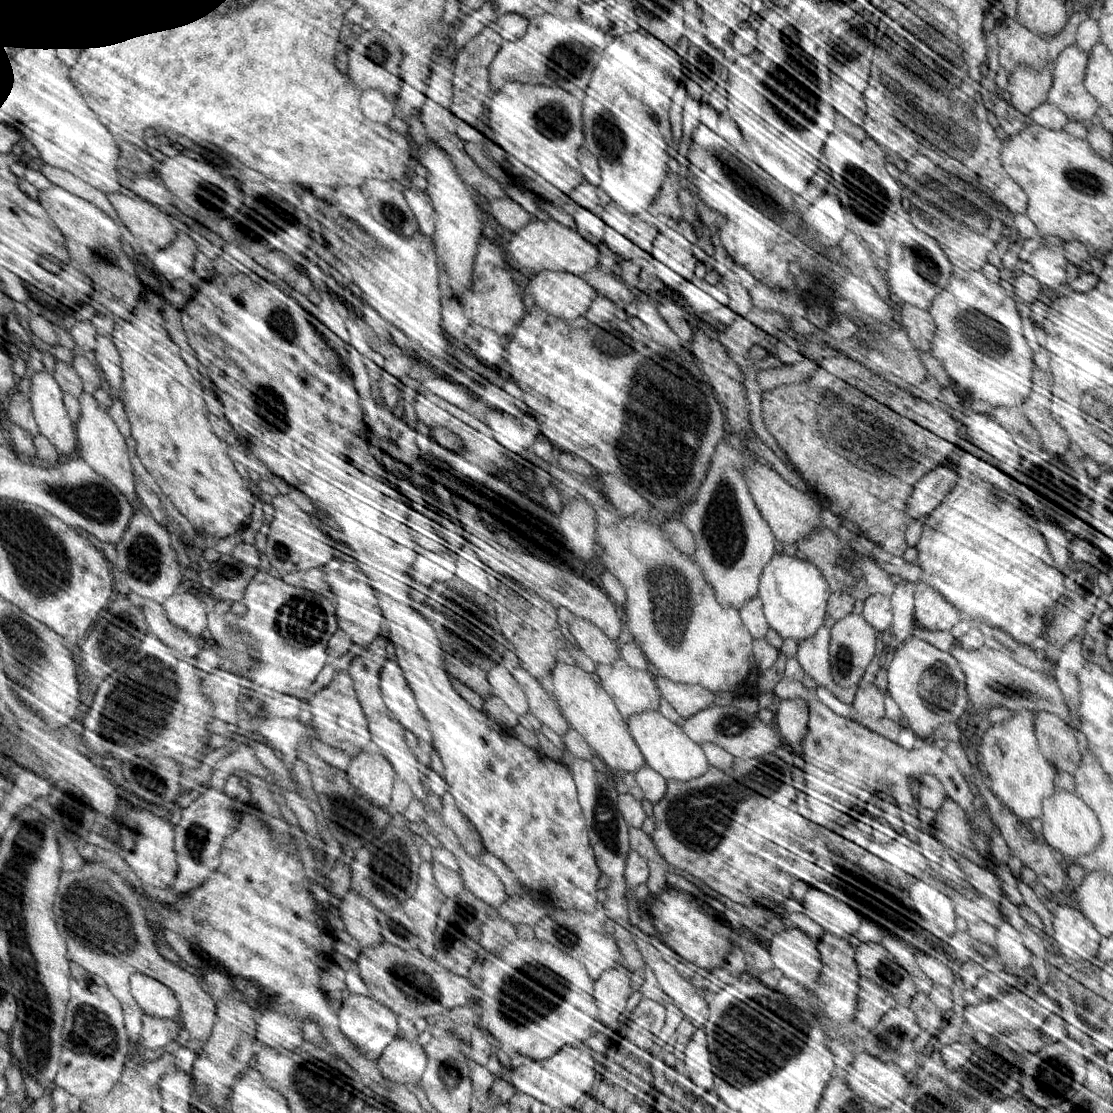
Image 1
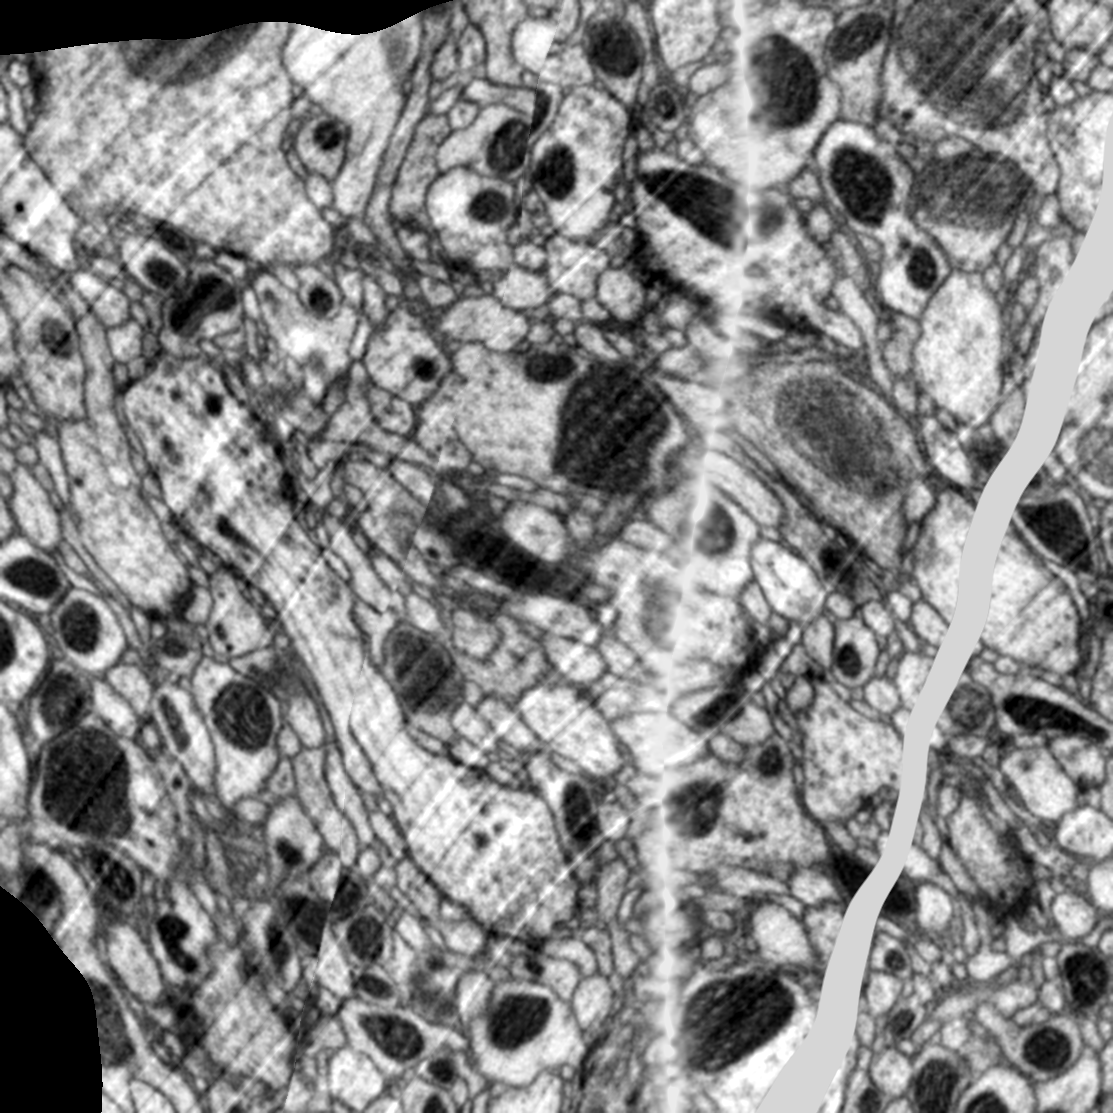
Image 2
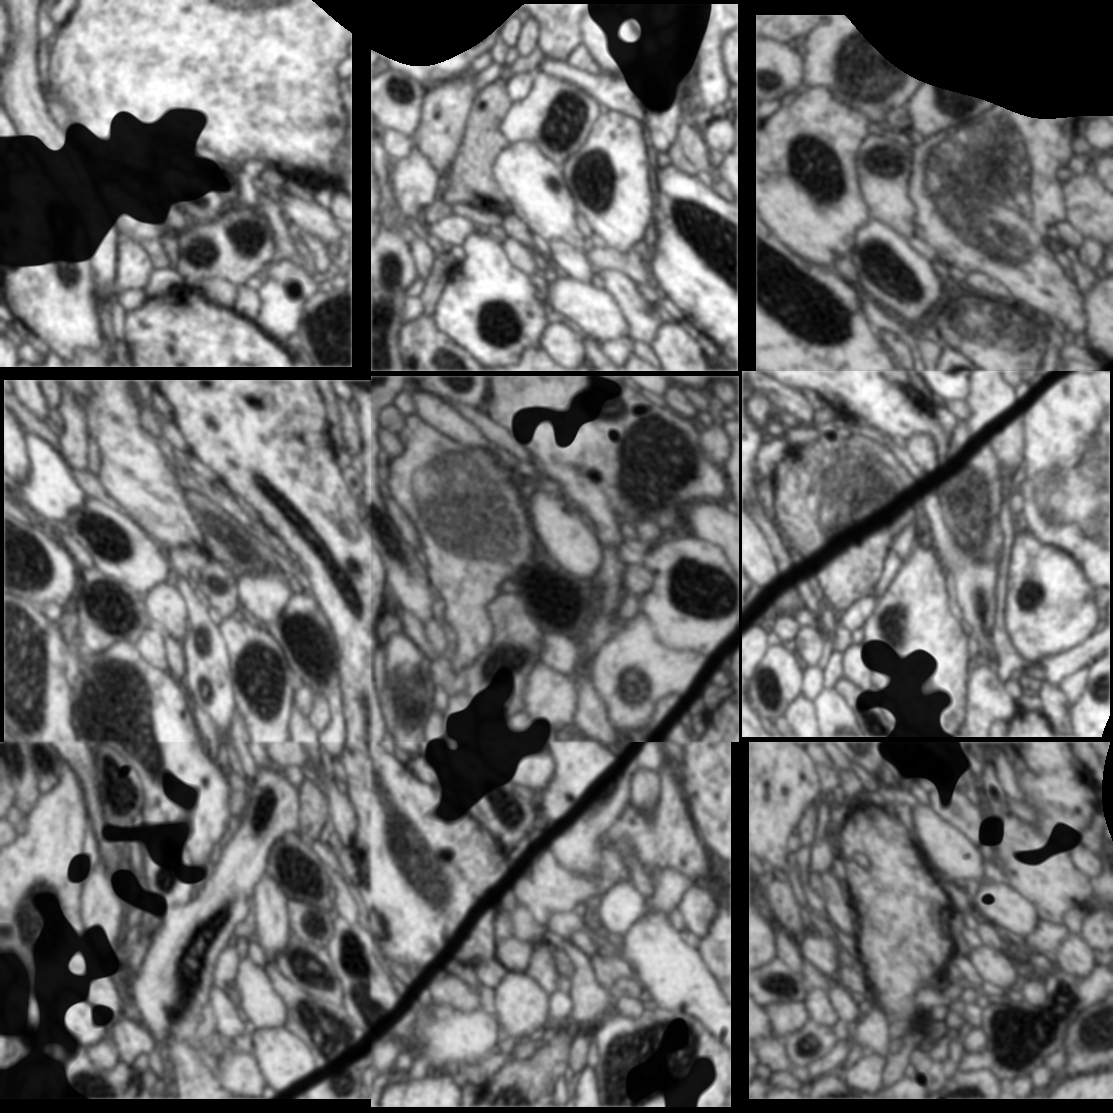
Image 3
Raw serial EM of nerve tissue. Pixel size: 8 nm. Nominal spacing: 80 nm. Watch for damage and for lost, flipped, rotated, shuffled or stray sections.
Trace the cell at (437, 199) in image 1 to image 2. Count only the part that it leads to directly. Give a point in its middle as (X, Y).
(374, 301)

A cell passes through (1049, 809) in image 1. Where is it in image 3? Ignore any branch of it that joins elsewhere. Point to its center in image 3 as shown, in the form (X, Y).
(1001, 904)

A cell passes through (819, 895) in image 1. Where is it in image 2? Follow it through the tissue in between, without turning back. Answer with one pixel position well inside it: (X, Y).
(808, 885)

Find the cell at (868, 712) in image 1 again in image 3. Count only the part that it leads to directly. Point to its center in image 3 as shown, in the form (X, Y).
(803, 717)

